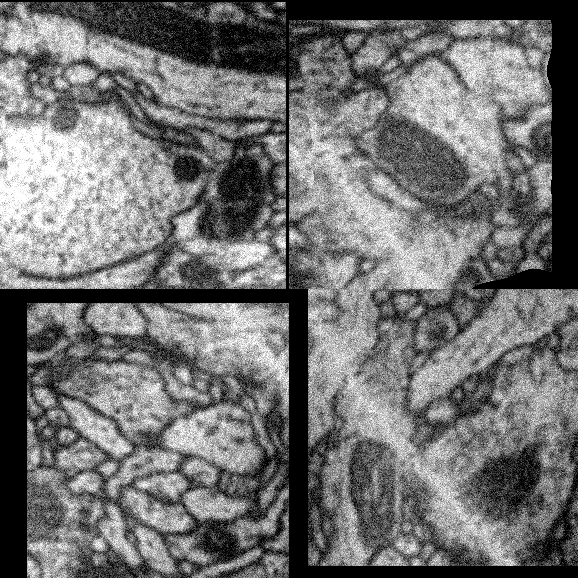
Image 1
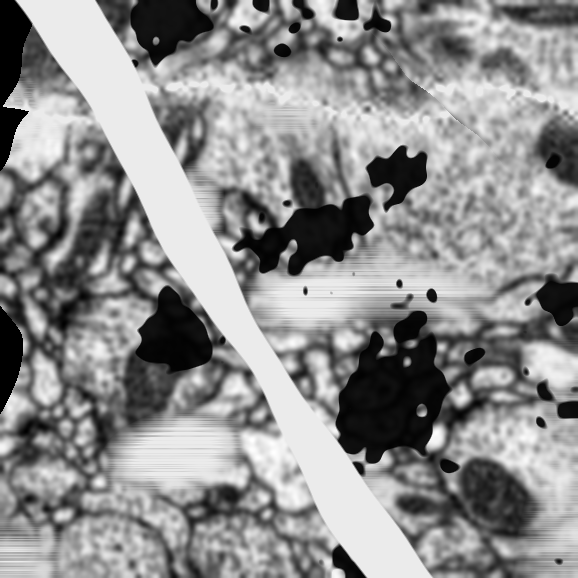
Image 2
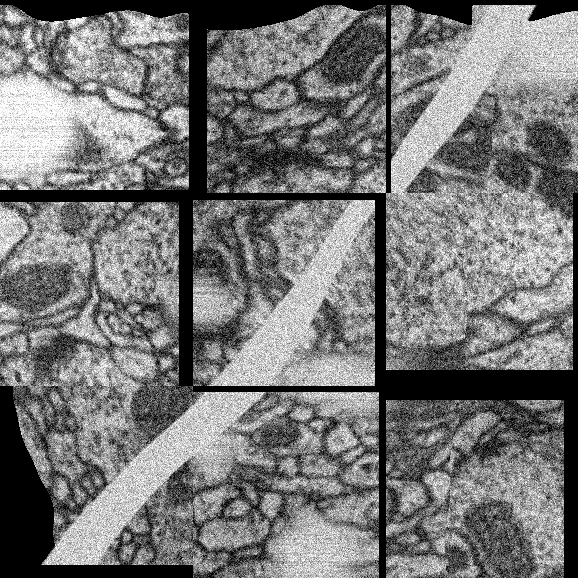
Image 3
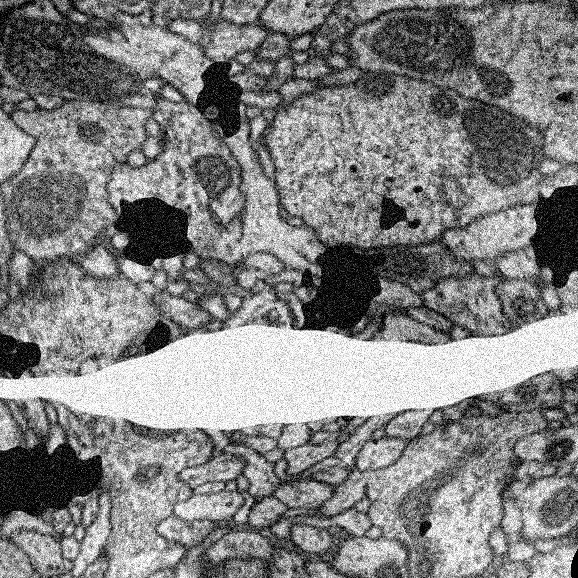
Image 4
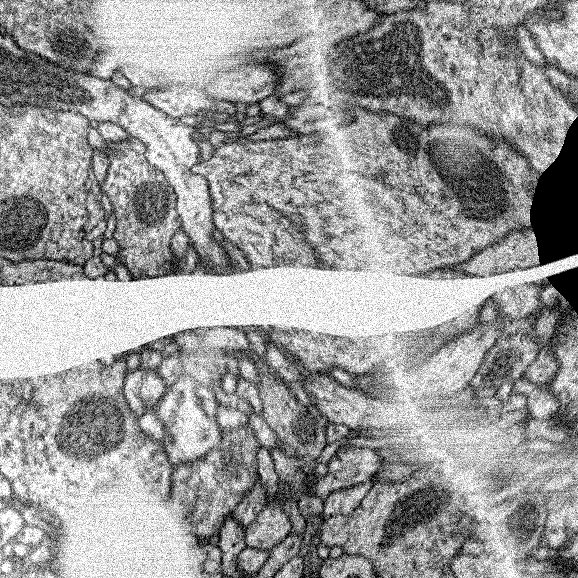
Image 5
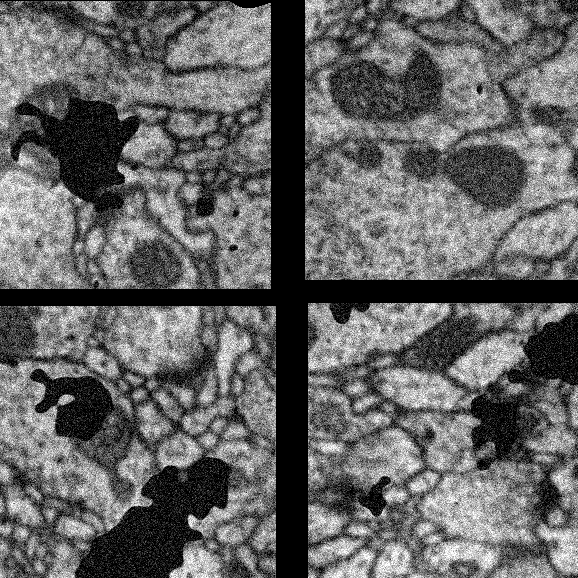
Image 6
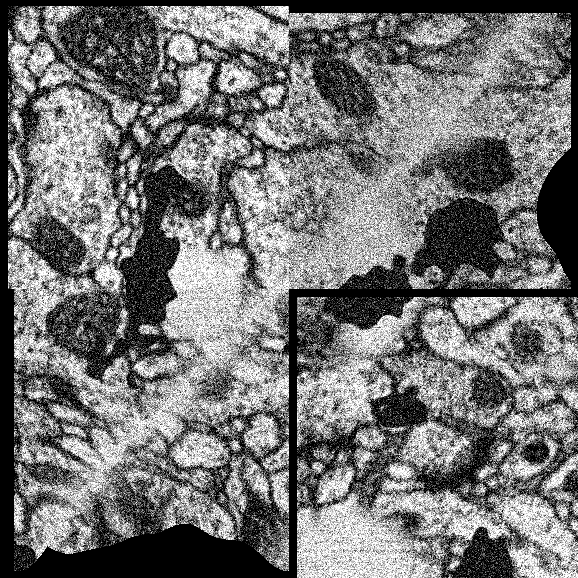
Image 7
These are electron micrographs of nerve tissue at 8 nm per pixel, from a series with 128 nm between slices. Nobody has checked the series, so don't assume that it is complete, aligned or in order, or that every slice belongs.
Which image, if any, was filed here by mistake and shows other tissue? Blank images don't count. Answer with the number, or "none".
none

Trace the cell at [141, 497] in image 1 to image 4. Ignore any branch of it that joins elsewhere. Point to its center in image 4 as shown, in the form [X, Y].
[192, 532]

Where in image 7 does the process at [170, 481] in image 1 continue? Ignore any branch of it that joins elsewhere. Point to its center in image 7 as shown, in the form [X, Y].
[226, 378]

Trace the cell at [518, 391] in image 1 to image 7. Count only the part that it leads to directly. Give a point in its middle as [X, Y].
[181, 194]

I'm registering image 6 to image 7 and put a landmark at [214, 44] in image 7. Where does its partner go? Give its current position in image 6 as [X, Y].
[145, 110]

